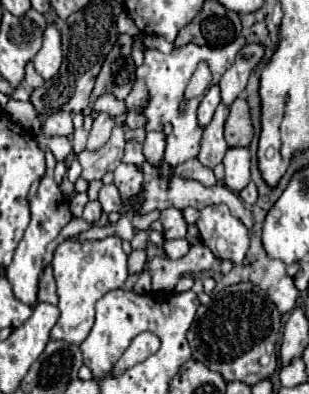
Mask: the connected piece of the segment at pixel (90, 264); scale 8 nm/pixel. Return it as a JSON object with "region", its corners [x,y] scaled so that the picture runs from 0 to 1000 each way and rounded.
{"region":[[[346,599],[333,609],[210,609],[178,629],[172,645],[172,695],[184,716],[191,787],[197,802],[165,838],[172,863],[210,863],[223,873],[262,873],[294,832],[307,802],[307,766],[359,736],[398,731],[411,711],[411,645],[392,629],[385,599]]]}

